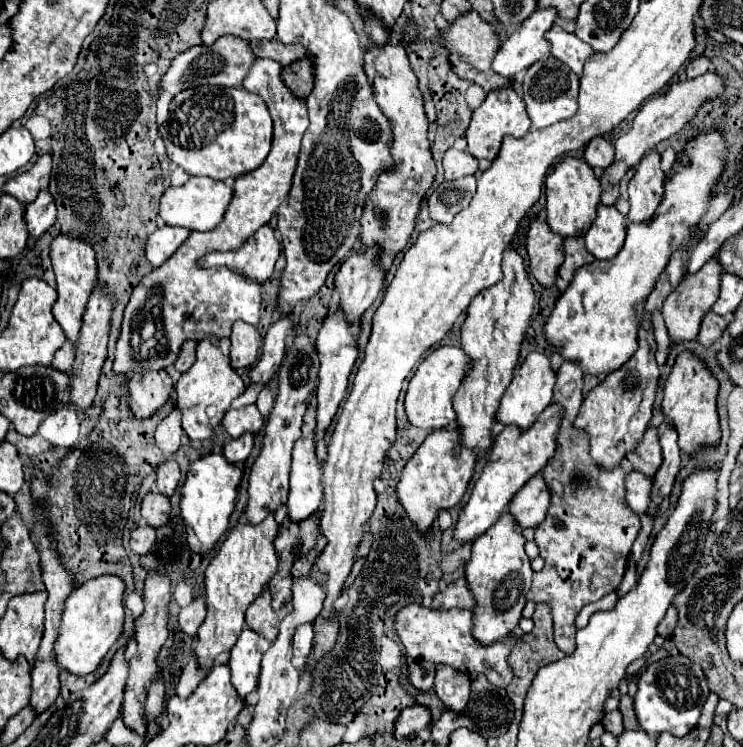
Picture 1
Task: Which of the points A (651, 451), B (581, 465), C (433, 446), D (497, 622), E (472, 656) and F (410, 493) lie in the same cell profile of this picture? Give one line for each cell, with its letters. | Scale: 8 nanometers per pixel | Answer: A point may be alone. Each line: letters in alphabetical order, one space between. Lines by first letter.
A
B
C F
D
E

